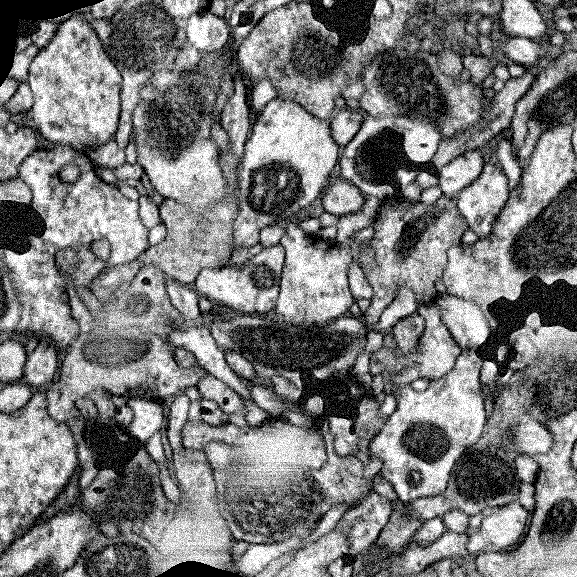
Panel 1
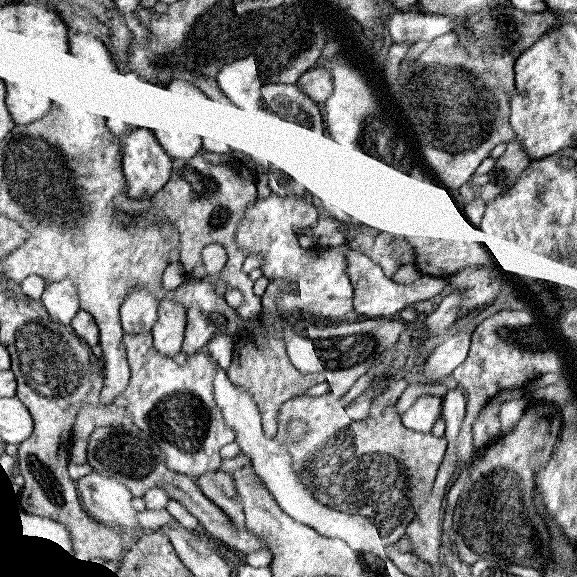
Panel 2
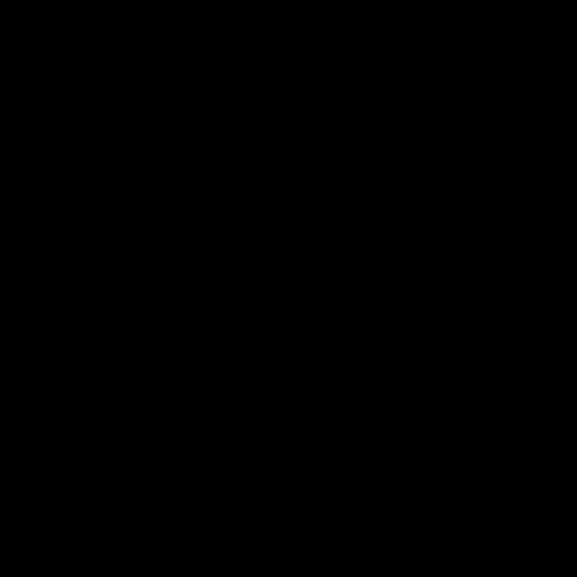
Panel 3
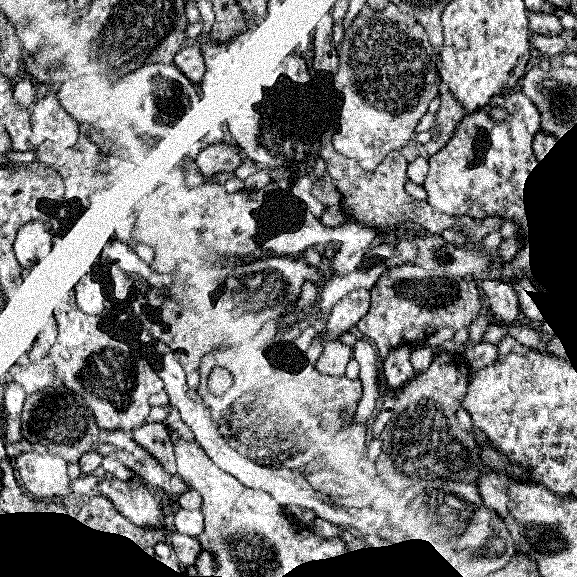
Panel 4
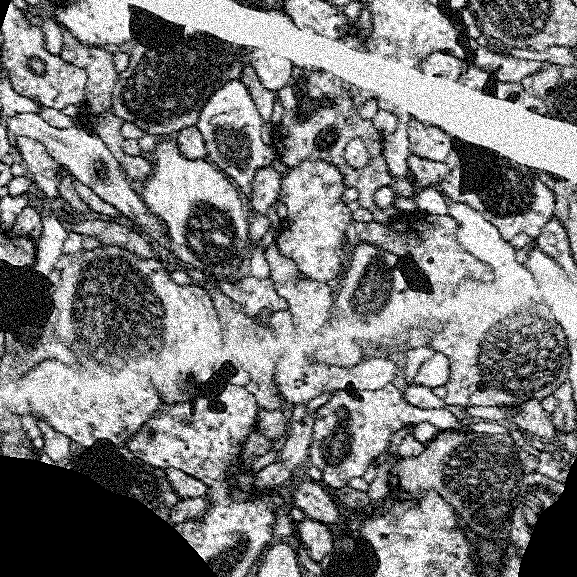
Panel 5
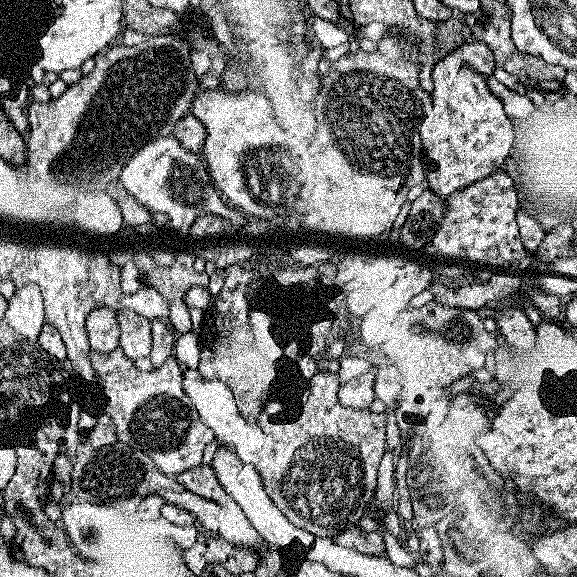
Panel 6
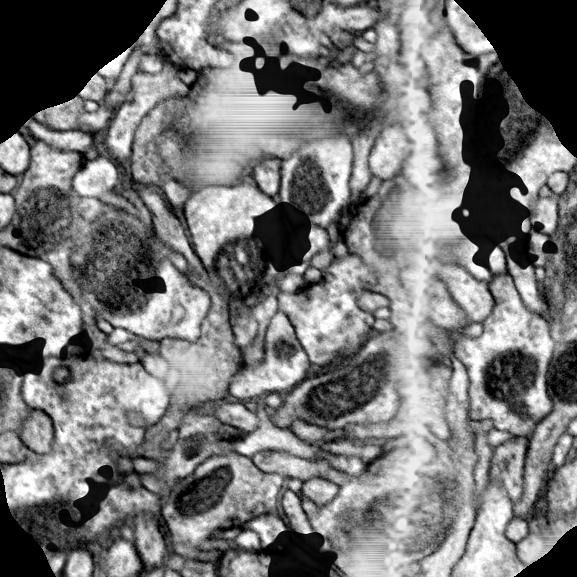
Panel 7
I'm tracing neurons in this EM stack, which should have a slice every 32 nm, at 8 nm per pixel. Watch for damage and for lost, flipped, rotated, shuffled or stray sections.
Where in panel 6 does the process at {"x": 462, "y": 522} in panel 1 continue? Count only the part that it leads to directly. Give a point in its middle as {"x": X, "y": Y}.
{"x": 150, "y": 510}

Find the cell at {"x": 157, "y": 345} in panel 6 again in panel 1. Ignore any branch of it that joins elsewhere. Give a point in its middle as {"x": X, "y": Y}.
{"x": 407, "y": 331}

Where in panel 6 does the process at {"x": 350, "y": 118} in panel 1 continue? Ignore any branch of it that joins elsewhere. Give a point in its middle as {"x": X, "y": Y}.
{"x": 191, "y": 135}

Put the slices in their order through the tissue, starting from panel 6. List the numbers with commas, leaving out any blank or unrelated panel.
6, 5, 2, 4, 7, 1

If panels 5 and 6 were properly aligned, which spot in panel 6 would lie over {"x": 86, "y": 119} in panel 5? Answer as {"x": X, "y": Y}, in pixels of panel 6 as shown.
{"x": 199, "y": 17}

